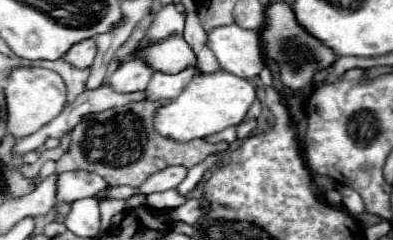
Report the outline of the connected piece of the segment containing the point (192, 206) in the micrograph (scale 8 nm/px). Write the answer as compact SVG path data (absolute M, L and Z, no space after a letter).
M187 200L183 206L179 206L179 208L175 208L171 212L171 218L173 220L183 220L187 224L193 224L203 214L205 214L205 206L203 206L201 200Z

